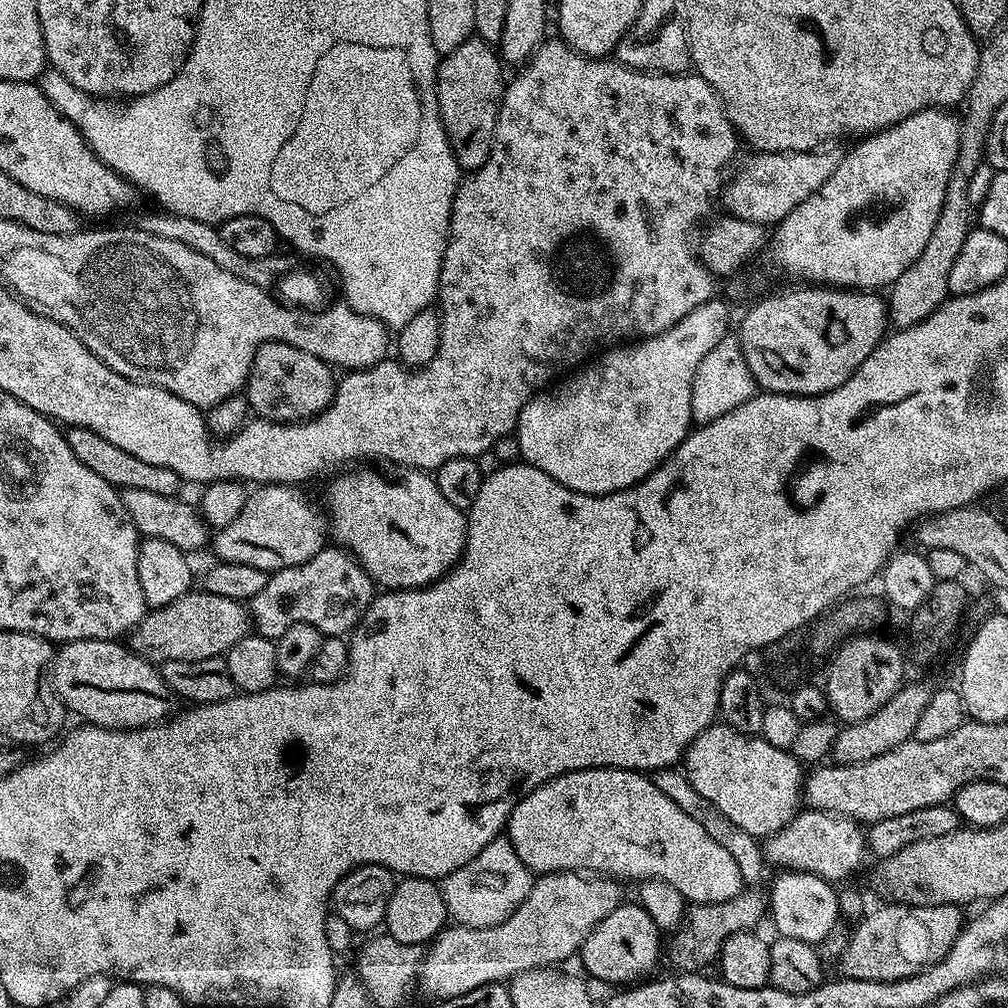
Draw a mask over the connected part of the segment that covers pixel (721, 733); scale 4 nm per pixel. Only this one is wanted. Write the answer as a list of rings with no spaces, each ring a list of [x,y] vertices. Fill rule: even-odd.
[[[714,722],[688,749],[682,771],[690,786],[706,798],[734,826],[763,838],[786,827],[802,808],[805,769],[791,751],[766,742],[760,734],[747,736],[723,722]]]

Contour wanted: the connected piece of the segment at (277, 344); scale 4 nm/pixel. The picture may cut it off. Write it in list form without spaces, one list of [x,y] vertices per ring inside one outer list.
[[[281,340],[266,342],[254,354],[246,385],[248,407],[259,419],[273,420],[279,424],[295,424],[310,420],[327,410],[336,397],[337,377],[332,377],[333,369],[325,360],[298,350]]]

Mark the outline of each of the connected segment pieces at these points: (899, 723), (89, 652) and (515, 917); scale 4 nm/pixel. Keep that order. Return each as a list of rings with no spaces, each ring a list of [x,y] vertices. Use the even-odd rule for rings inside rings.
[[[905,683],[900,692],[878,710],[878,714],[870,714],[870,718],[862,718],[862,722],[844,724],[837,731],[831,759],[837,764],[870,762],[870,758],[878,758],[878,754],[886,754],[894,750],[894,746],[902,746],[902,742],[913,739],[918,718],[922,718],[922,710],[926,710],[926,702],[930,702],[933,691],[933,685]]]
[[[69,640],[59,645],[50,675],[52,688],[65,709],[99,728],[144,728],[167,719],[174,710],[174,694],[159,669],[116,640]]]
[[[545,872],[537,875],[532,882],[530,894],[510,914],[506,922],[489,928],[467,928],[464,924],[446,926],[427,945],[424,959],[420,961],[418,992],[429,996],[433,1002],[453,1000],[478,986],[511,981],[512,977],[535,968],[560,966],[563,960],[577,955],[586,938],[619,904],[625,903],[626,896],[619,883],[611,878],[601,878],[596,874],[579,872]]]

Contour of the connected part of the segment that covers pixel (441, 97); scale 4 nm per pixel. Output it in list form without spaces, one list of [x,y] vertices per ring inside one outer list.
[[[479,38],[462,42],[458,50],[447,53],[436,65],[436,101],[440,107],[440,121],[444,123],[452,154],[465,173],[476,171],[486,158],[490,158],[506,87],[503,70],[497,49]]]

